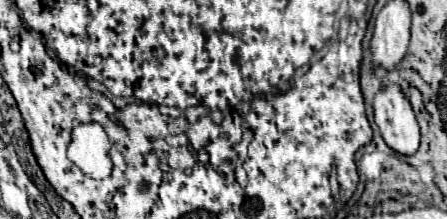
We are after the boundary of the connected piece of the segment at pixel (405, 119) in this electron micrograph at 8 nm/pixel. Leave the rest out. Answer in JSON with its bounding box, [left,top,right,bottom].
[373,84,419,156]

